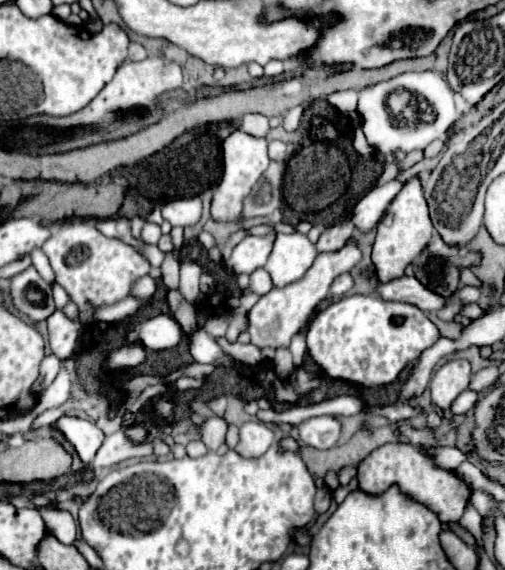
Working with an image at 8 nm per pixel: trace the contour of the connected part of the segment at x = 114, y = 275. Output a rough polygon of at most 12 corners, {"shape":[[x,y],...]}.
{"shape":[[94,218],[54,226],[42,246],[86,326],[130,296],[150,262]]}

